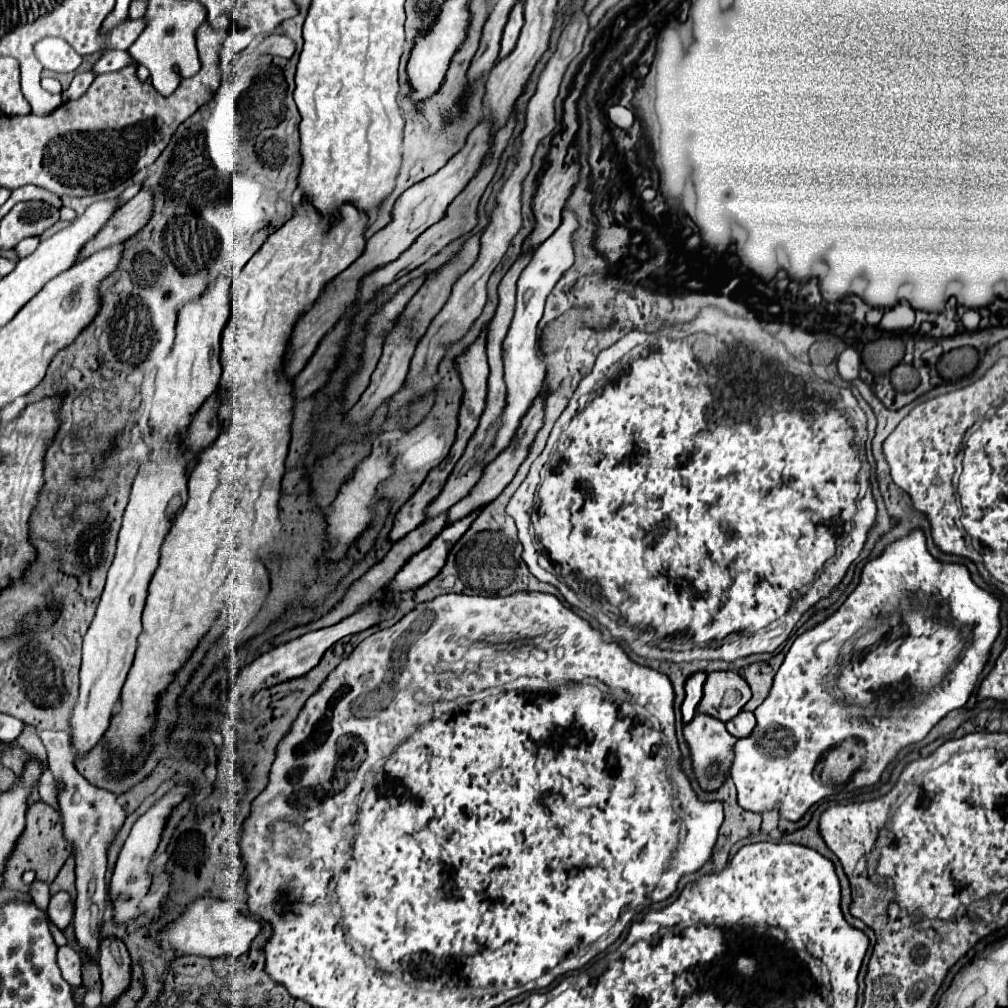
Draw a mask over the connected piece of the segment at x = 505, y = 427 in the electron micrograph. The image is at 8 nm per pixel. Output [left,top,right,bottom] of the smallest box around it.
[483,210,577,466]

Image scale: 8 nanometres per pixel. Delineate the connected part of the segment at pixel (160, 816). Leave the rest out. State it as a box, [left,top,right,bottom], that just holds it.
[111,786,187,922]

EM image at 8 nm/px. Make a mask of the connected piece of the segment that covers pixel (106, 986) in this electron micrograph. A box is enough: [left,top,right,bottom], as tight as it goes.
[99,938,131,1004]

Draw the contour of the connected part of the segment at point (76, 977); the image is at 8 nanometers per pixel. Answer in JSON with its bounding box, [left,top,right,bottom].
[57,946,81,986]

